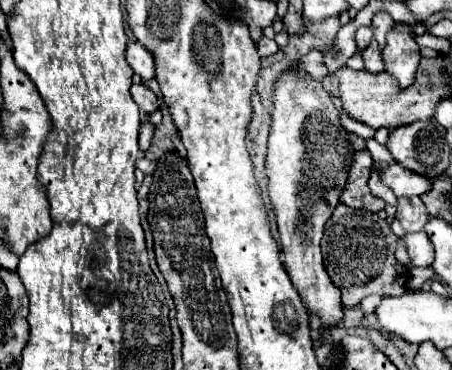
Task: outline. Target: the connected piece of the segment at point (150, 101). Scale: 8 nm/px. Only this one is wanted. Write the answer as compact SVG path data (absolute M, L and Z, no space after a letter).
M133 85L131 87L131 97L133 97L133 101L139 105L139 109L143 113L153 113L153 111L159 109L155 93L151 89L147 89L145 85Z

